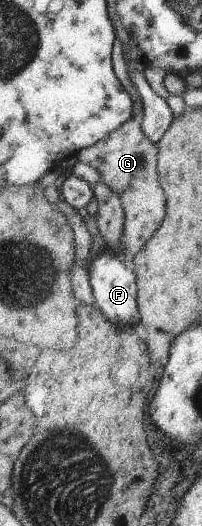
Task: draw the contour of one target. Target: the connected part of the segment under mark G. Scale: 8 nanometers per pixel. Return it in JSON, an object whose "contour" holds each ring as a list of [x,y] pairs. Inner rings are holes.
{"contour":[[[140,118],[130,119],[114,131],[110,138],[78,154],[78,160],[91,164],[101,174],[102,180],[121,194],[125,213],[125,252],[136,256],[161,227],[167,215],[167,194],[160,182],[159,146],[142,130]]]}

